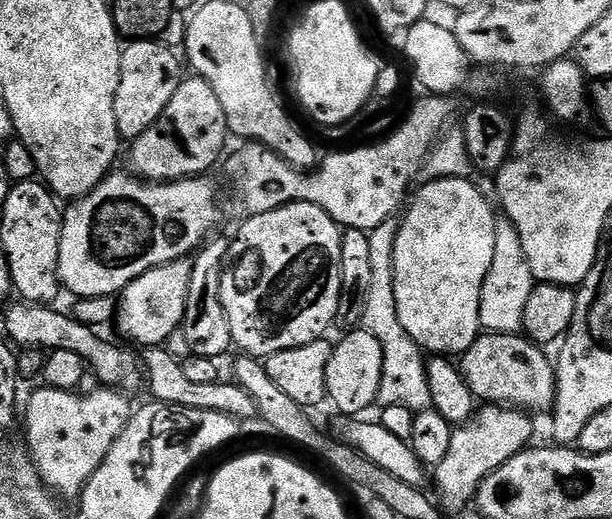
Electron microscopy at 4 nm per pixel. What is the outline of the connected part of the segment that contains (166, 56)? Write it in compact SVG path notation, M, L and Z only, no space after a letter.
M156 38L134 39L124 44L121 53L121 72L119 73L119 89L115 89L115 125L119 129L122 140L137 139L167 109L167 101L175 97L175 89L179 89L183 72L182 60L169 47Z

